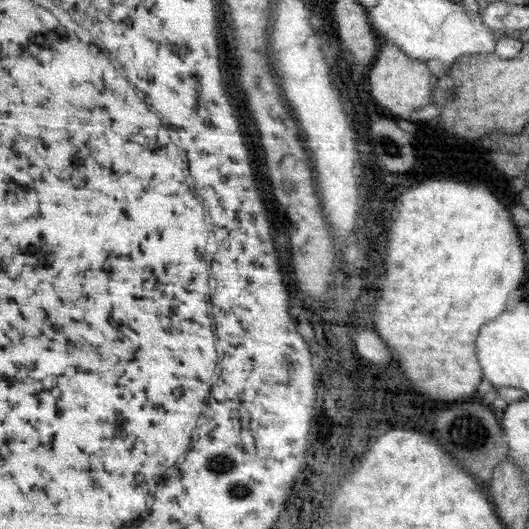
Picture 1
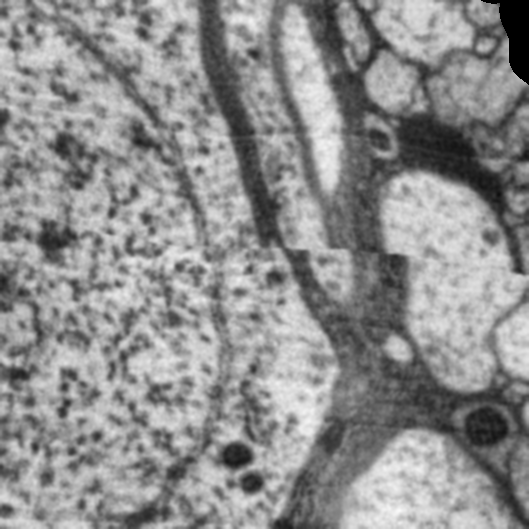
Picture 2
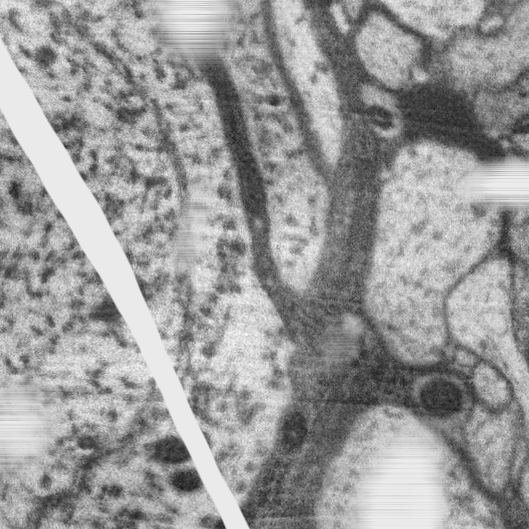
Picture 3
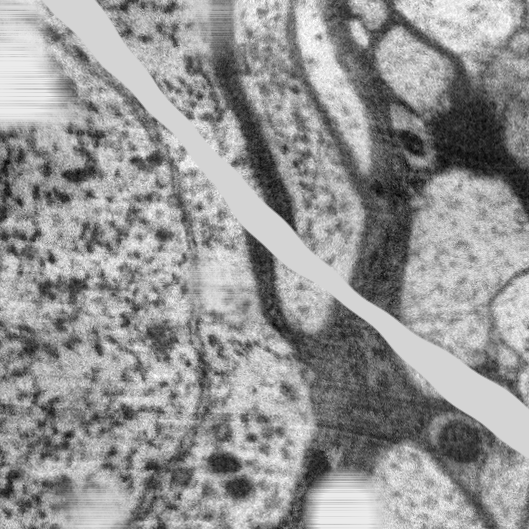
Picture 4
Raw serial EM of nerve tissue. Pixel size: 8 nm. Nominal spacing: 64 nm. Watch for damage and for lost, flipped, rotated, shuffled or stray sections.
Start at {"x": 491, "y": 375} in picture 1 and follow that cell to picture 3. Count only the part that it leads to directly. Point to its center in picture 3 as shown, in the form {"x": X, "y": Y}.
{"x": 480, "y": 315}

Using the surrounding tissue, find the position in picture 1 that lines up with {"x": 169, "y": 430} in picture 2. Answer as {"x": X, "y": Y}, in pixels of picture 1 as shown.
{"x": 159, "y": 438}

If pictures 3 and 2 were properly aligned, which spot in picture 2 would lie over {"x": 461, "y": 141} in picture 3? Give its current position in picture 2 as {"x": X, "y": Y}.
{"x": 462, "y": 168}

